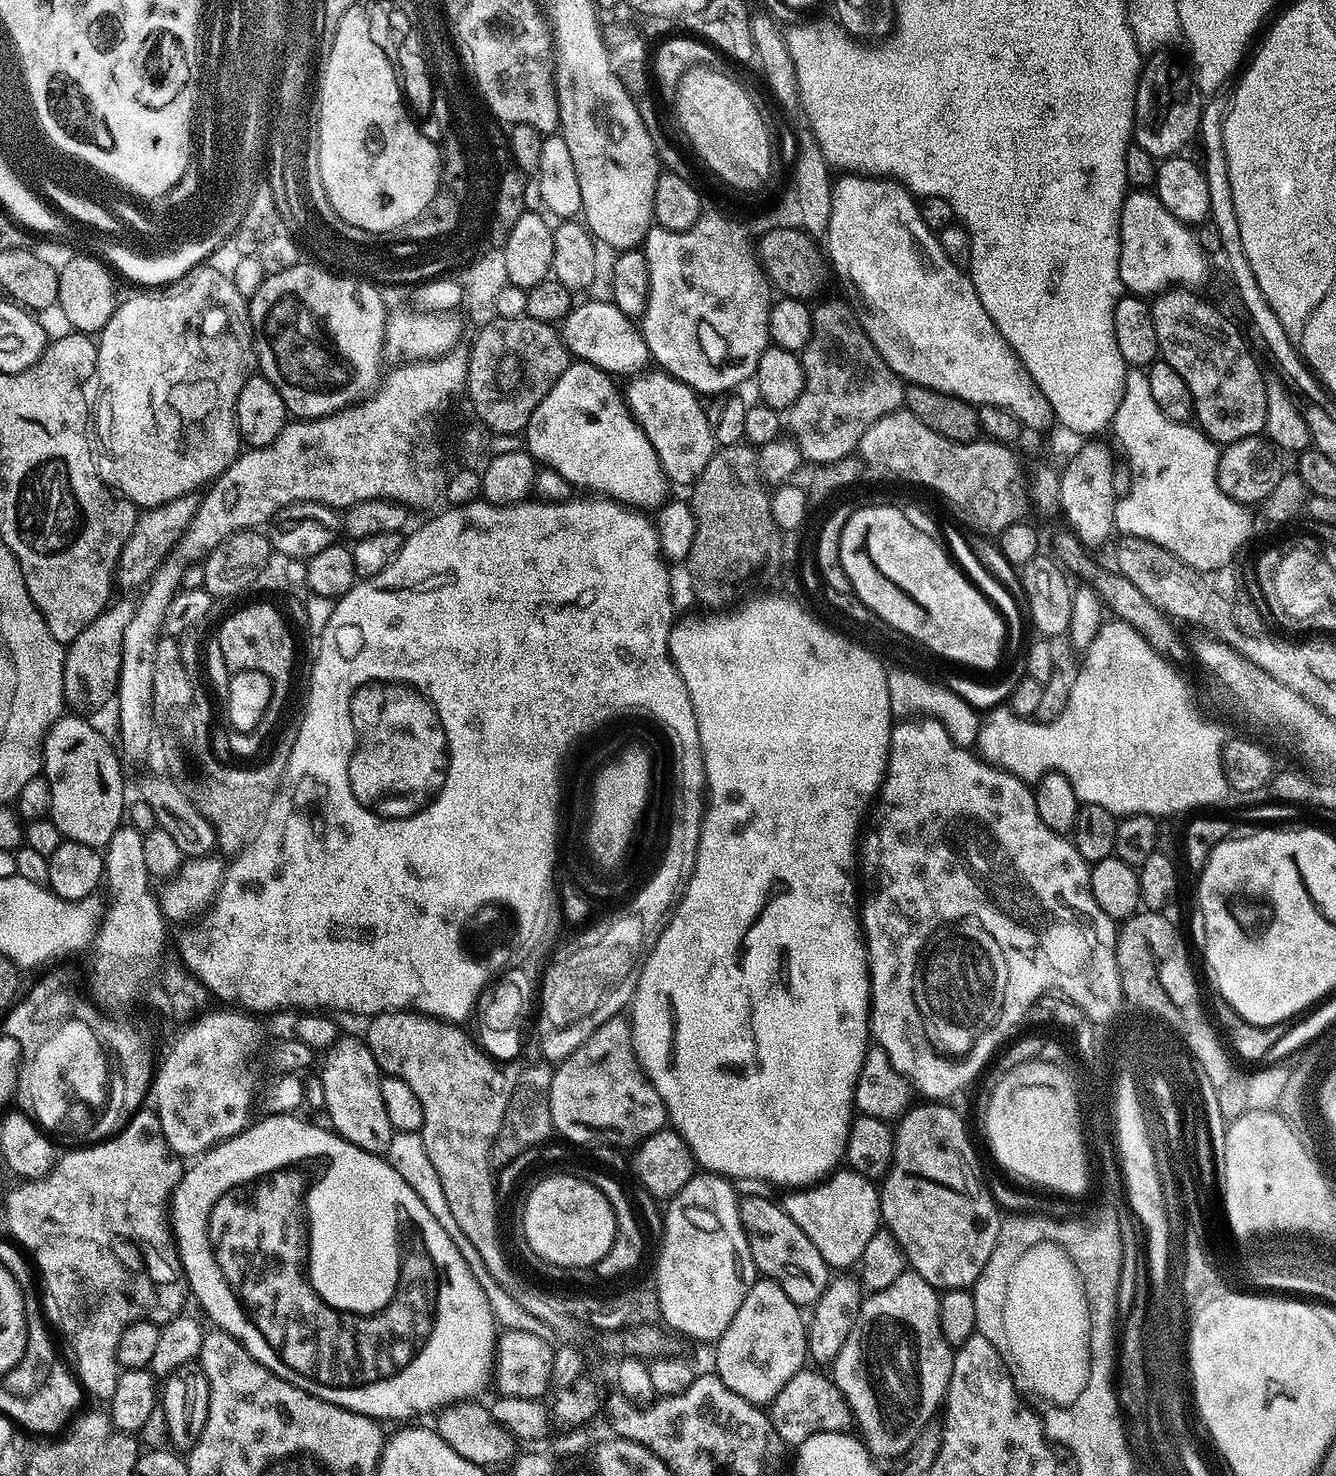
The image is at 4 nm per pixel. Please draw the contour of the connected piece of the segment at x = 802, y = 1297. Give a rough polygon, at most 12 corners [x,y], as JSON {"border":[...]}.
{"border":[[764,1196],[739,1197],[761,1277],[812,1306],[828,1264],[798,1222]]}

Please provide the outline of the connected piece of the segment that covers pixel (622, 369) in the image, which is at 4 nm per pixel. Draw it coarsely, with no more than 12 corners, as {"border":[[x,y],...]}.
{"border":[[577,303],[558,331],[576,360],[613,377],[649,363],[637,321]]}

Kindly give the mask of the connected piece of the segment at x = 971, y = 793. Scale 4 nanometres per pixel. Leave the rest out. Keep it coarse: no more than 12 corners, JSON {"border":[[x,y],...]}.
{"border":[[893,727],[858,844],[875,1047],[942,1102],[1117,921],[1035,791]]}

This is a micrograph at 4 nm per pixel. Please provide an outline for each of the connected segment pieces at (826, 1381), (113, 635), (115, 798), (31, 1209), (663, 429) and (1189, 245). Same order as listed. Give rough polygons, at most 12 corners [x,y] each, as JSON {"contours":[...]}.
{"contours":[[[801,1370],[770,1405],[788,1446],[845,1432],[852,1413],[827,1375]],[[113,599],[67,645],[65,701],[116,695],[133,601]],[[52,720],[42,775],[65,840],[103,849],[126,816],[105,733]],[[155,1111],[4,1196],[85,1393],[185,1311]],[[663,370],[627,381],[628,411],[669,481],[718,447],[697,393]],[[1155,191],[1120,211],[1120,280],[1155,298],[1208,280],[1209,253]]]}

